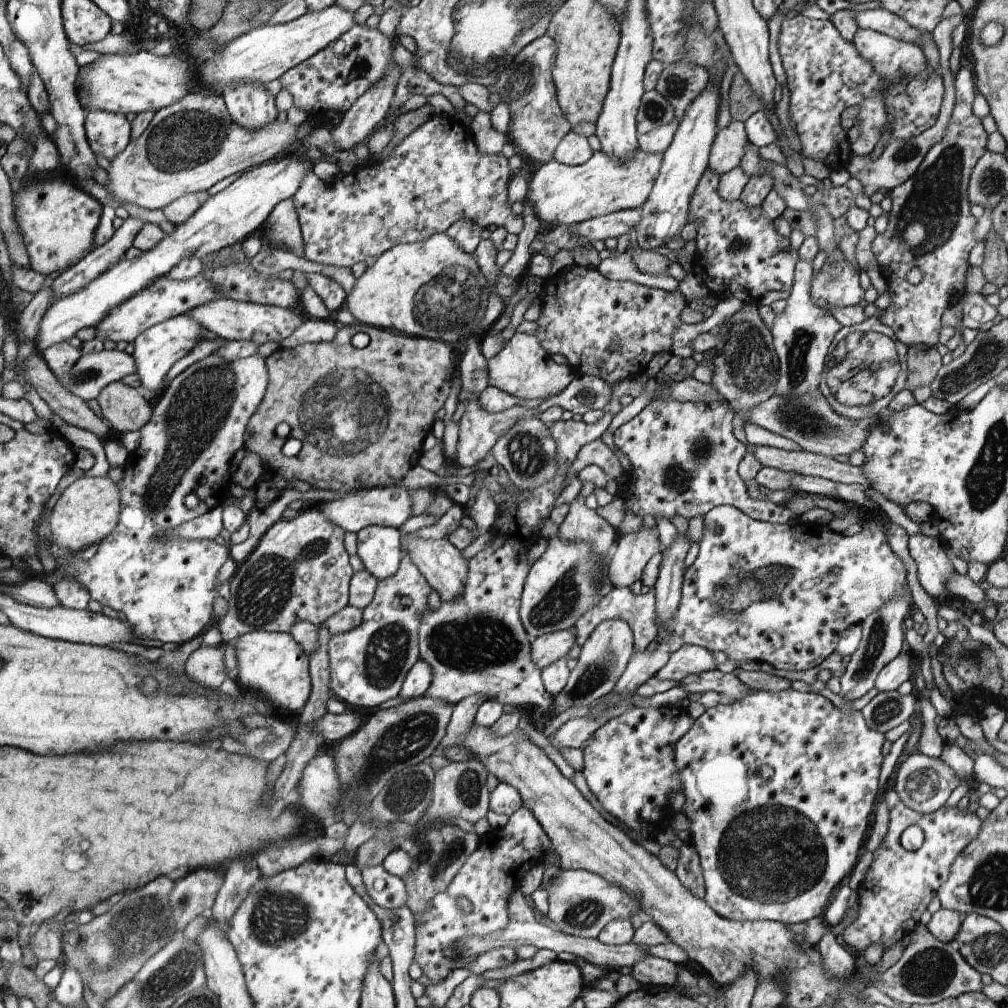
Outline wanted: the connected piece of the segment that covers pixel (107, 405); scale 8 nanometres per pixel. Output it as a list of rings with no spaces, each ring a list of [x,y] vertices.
[[[122,381],[108,385],[96,401],[111,429],[122,436],[140,431],[152,419],[153,403],[144,400],[135,387]]]

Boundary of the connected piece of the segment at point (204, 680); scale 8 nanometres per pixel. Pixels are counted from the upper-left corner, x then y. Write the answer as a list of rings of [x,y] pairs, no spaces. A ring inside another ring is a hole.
[[[224,644],[200,646],[190,654],[185,663],[185,675],[192,684],[200,684],[206,690],[216,690],[222,685],[227,677]]]

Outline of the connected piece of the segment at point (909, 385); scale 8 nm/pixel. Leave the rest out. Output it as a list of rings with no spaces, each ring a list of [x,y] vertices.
[[[916,345],[908,349],[908,376],[904,389],[914,392],[920,386],[929,386],[942,367],[937,346]]]

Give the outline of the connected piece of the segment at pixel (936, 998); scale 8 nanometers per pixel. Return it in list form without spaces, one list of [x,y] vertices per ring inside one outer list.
[[[925,925],[918,926],[917,930],[909,936],[910,944],[906,946],[902,958],[878,978],[877,988],[880,992],[888,995],[898,1003],[910,1005],[933,1004],[941,1002],[946,998],[959,996],[960,994],[982,992],[984,984],[982,983],[981,975],[966,963],[966,960],[957,950],[957,946],[954,943],[944,944],[944,942],[940,942],[938,938],[932,936]]]

